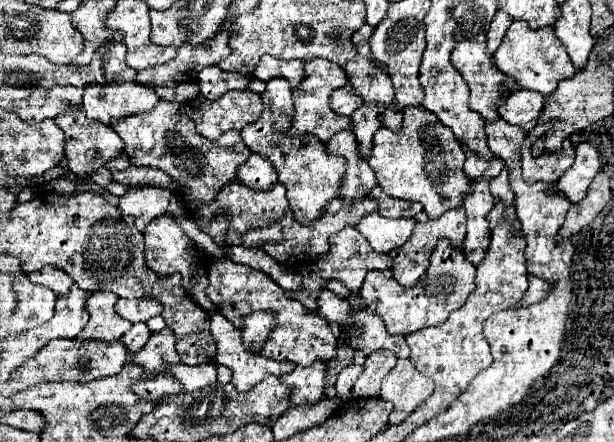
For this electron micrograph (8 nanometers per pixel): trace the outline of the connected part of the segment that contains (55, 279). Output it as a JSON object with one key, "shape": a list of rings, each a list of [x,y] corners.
{"shape":[[[44,266],[38,272],[30,272],[28,278],[30,278],[30,282],[36,282],[36,284],[42,284],[42,286],[50,288],[56,296],[58,294],[68,294],[68,290],[74,284],[74,280],[66,272],[54,268],[54,266]]]}

